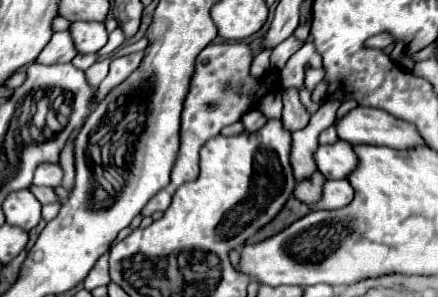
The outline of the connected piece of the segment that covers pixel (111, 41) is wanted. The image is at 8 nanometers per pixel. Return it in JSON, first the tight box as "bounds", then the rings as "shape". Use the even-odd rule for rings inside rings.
{"bounds":[98,26,124,56],"shape":[[[120,26],[114,30],[114,32],[110,32],[110,38],[108,38],[108,44],[98,52],[98,54],[102,54],[102,56],[106,56],[106,54],[110,54],[110,52],[114,52],[120,44],[124,42],[124,32],[120,30]]]}

